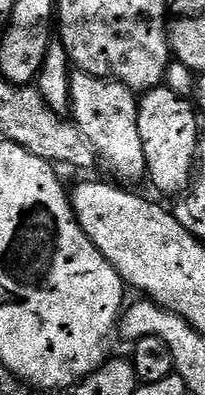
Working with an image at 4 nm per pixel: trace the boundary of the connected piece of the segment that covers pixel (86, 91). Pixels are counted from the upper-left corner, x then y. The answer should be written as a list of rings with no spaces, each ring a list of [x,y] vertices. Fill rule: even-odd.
[[[79,72],[73,73],[70,80],[72,97],[71,121],[92,142],[97,155],[105,162],[124,184],[136,182],[147,175],[146,152],[142,152],[142,135],[138,132],[137,95],[121,82],[112,82],[109,78],[99,78]]]

